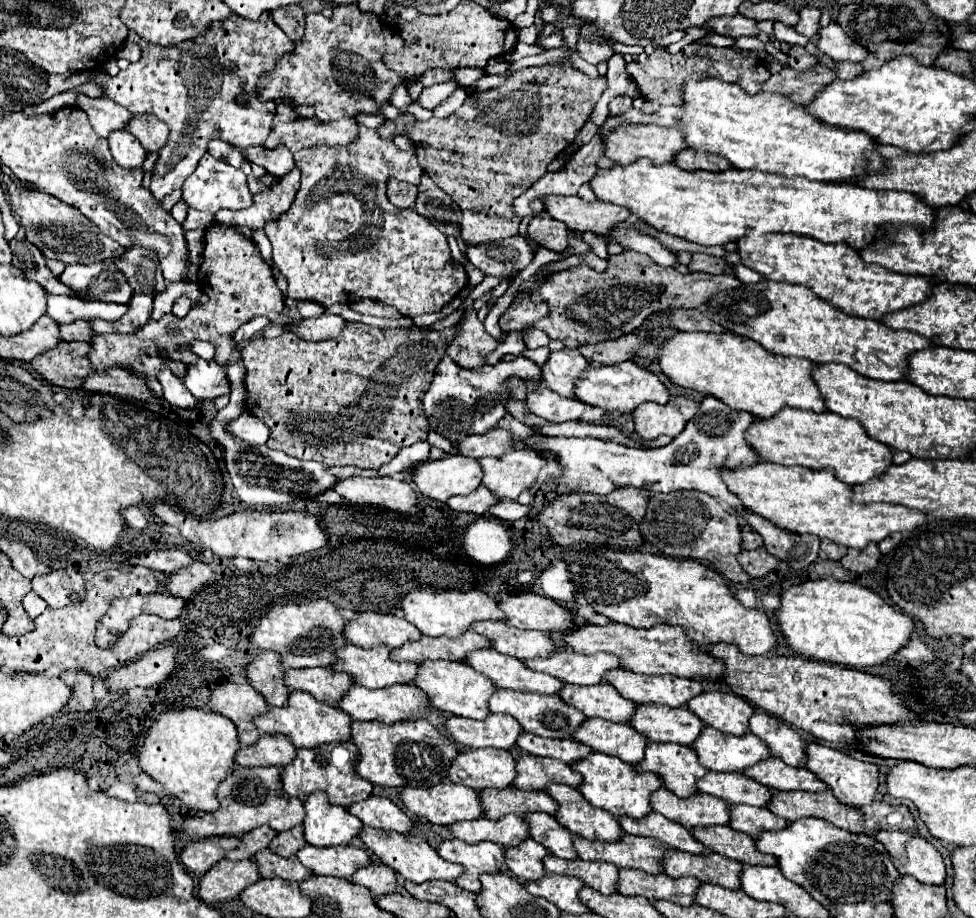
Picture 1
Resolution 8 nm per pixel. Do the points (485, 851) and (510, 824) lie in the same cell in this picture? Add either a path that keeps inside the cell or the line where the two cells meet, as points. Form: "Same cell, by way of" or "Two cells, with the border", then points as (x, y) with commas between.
Two cells, with the border (452, 838), (463, 840), (466, 844), (479, 844), (480, 842), (490, 841), (494, 844), (502, 845), (505, 847)

